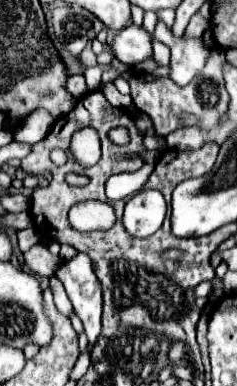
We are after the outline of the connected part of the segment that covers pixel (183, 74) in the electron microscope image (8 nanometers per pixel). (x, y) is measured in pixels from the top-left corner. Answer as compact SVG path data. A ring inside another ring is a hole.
M162 21L156 23L154 39L170 45L172 57L168 77L178 85L188 85L192 77L198 75L200 67L204 67L204 61L210 57L210 51L202 47L202 39L174 39L170 29Z

